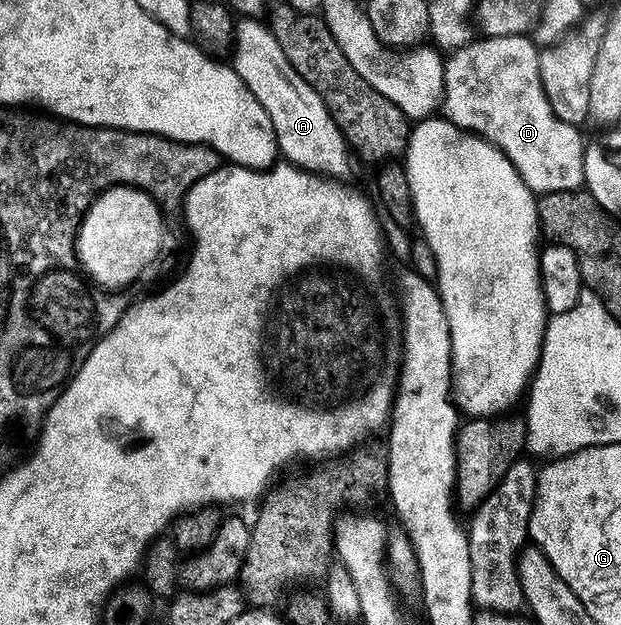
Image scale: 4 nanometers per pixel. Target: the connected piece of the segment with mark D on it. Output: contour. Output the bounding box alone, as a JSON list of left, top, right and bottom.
[440,35,584,192]

